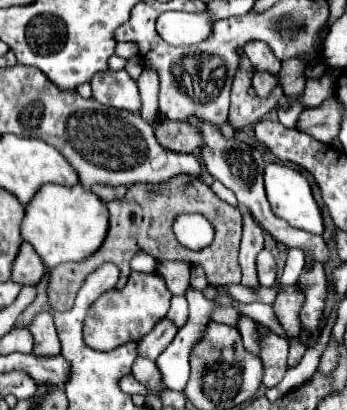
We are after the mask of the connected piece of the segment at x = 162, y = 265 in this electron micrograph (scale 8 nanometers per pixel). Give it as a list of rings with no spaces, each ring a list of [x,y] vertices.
[[[159,262],[157,264],[157,274],[161,274],[161,278],[165,280],[167,288],[171,294],[175,296],[183,296],[189,288],[189,266],[187,262],[179,264],[179,262]]]

